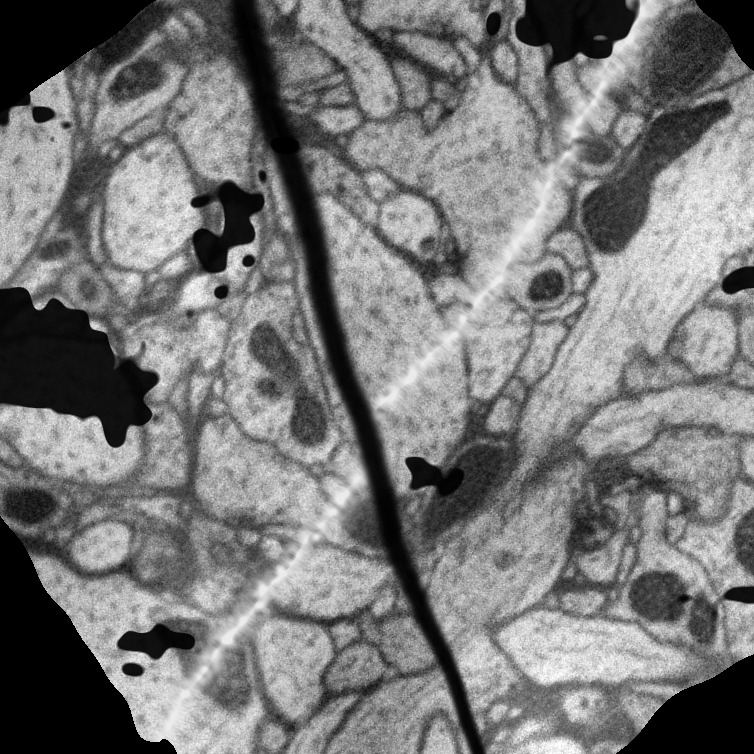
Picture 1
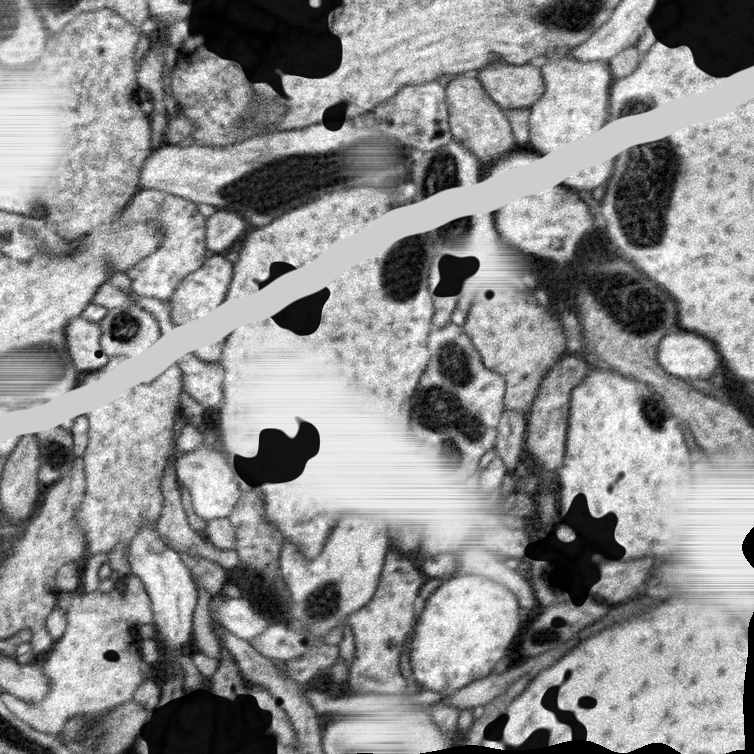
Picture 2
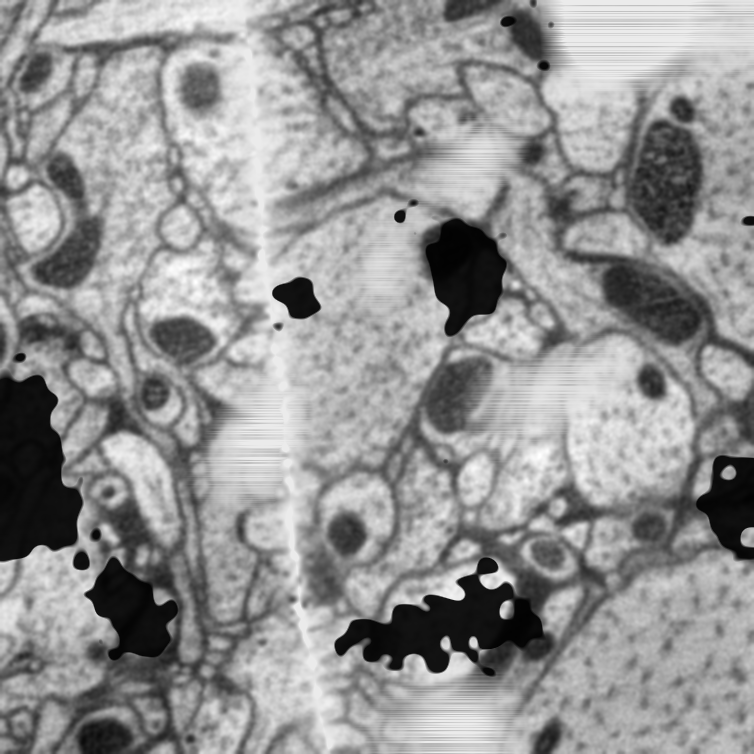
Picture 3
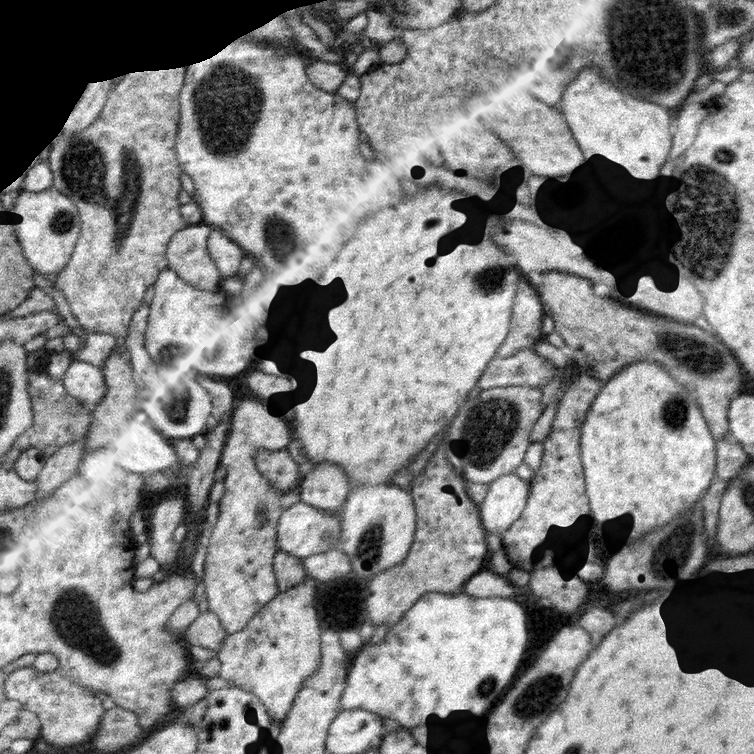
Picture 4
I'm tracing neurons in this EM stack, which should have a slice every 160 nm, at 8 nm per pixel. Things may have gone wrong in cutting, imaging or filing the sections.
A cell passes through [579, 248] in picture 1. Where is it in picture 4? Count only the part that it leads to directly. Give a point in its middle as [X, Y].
[83, 381]

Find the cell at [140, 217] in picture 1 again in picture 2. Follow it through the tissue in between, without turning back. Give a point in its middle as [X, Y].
[468, 622]

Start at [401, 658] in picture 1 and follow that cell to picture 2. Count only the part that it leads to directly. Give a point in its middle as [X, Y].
[483, 126]

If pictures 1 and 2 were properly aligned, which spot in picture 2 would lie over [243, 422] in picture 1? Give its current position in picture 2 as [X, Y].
[499, 398]

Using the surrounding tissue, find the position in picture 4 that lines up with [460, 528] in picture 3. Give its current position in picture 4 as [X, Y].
[482, 567]

